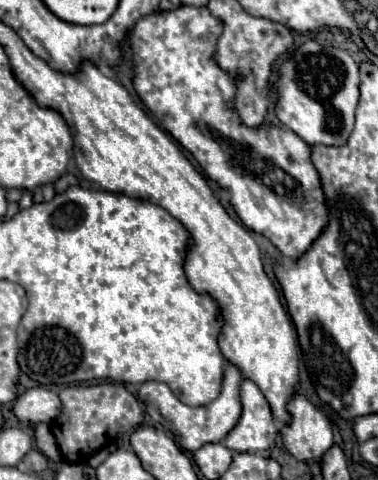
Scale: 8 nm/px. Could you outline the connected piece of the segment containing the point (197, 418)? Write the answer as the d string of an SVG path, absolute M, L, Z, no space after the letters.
M226 363L220 395L214 401L210 401L208 405L202 405L202 407L184 405L172 393L172 389L166 383L160 383L160 381L142 383L142 387L138 389L138 397L146 405L148 415L154 421L158 421L164 429L174 433L174 437L176 437L176 441L180 443L182 449L196 451L196 449L200 449L206 443L220 443L234 429L234 425L238 423L240 413L242 413L242 405L240 405L240 399L238 399L240 381L242 381L242 371L238 371L238 367L234 367L232 363Z

